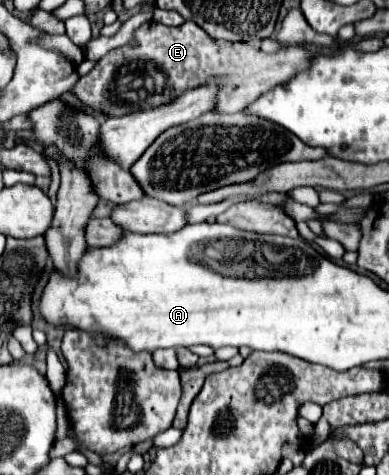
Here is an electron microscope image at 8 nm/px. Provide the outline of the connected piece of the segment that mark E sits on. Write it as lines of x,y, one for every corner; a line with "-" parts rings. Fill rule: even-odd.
150,20
150,22
144,22
136,30
134,36
138,40
136,48
122,46
122,48
116,48
116,50
108,52
104,58
98,60
98,64
86,76
82,76
76,82
76,86
72,90
86,106
92,106
94,110
104,112
108,116
122,116
122,114
144,110
144,108
150,108
150,106
166,104
166,102
170,102
170,98
176,98
184,90
200,86
202,82
206,82
206,78
220,76
220,90
218,90
216,108
224,114
234,114
234,112
240,112
240,110
248,108
256,98
260,98
262,94
280,86
282,82
288,82
296,74
306,72
310,68
310,62
314,60
314,56
320,56
320,54
314,54
306,48
290,48
290,50
280,50
276,54
264,54
260,48
248,46
244,42
212,40
194,22
184,22
182,26
170,28
170,26
164,26
164,24
158,24
158,22

